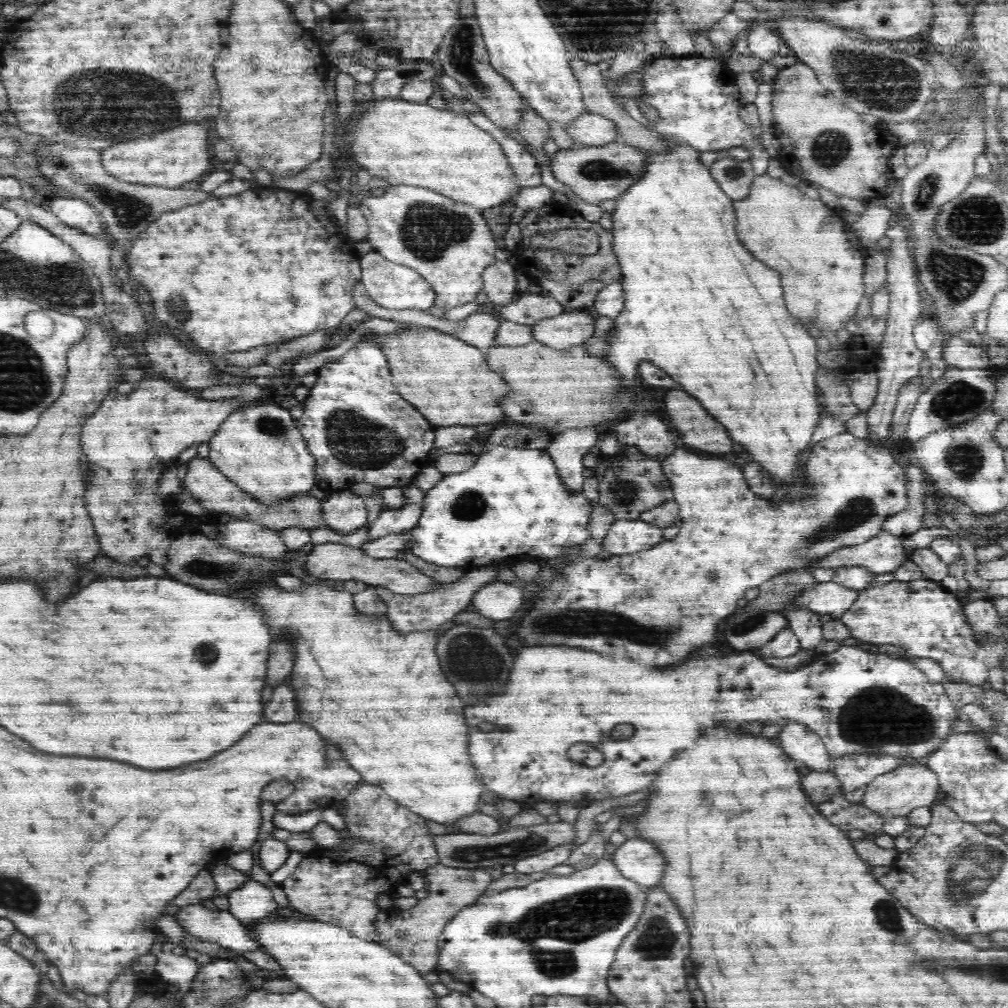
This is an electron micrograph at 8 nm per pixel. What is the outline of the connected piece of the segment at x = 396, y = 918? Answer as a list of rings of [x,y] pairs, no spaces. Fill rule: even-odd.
[[[436,864],[426,868],[425,880],[429,881],[428,896],[419,900],[418,904],[409,911],[392,908],[382,910],[376,916],[376,933],[380,944],[400,956],[400,959],[412,965],[424,976],[435,971],[438,962],[438,937],[446,923],[463,908],[473,905],[479,896],[484,894],[488,884],[492,882],[492,874],[484,869],[466,870],[450,868]]]

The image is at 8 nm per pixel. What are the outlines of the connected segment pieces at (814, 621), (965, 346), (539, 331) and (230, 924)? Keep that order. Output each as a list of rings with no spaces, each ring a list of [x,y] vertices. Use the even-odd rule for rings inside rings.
[[[809,608],[784,609],[781,613],[789,620],[789,625],[798,636],[804,650],[813,650],[822,642],[820,614]]]
[[[959,336],[945,338],[943,343],[942,358],[946,366],[963,369],[985,369],[989,359],[985,350],[978,346],[971,346]]]
[[[560,309],[556,316],[535,321],[530,330],[535,341],[546,347],[568,349],[584,345],[595,336],[595,320],[584,310]]]
[[[205,904],[184,906],[176,918],[192,937],[200,937],[239,954],[261,950],[254,938],[247,934],[243,922],[236,919],[230,911],[206,910]]]

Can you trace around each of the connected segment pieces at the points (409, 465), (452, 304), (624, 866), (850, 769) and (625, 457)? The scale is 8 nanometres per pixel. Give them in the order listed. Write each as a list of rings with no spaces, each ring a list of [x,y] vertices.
[[[374,343],[355,344],[340,358],[322,365],[316,374],[317,381],[304,401],[303,415],[296,420],[296,426],[306,440],[306,448],[314,458],[316,480],[326,483],[333,492],[346,491],[358,483],[368,483],[379,490],[411,485],[420,469],[428,464],[435,440],[434,426],[413,404],[400,396],[382,350]]]
[[[390,185],[381,196],[368,192],[360,200],[360,211],[367,219],[369,227],[366,241],[372,245],[374,251],[381,253],[388,260],[418,270],[437,293],[434,308],[447,311],[483,298],[483,270],[492,262],[496,262],[494,252],[497,244],[489,224],[486,224],[486,220],[480,214],[481,210],[476,210],[470,204],[452,200],[448,196],[442,196],[438,192],[432,192],[429,188],[406,185]]]
[[[626,840],[614,854],[613,863],[624,877],[645,889],[658,887],[662,879],[662,860],[658,860],[658,852],[646,840]]]
[[[848,755],[832,759],[832,771],[839,780],[839,794],[852,792],[876,776],[892,772],[903,764],[899,756]]]
[[[622,444],[618,454],[607,457],[608,467],[598,482],[598,504],[605,506],[616,519],[638,519],[642,512],[673,500],[671,486],[662,472],[662,461]]]

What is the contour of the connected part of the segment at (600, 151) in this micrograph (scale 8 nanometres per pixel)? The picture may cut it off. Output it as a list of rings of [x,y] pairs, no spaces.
[[[611,141],[610,144],[588,145],[588,148],[562,150],[552,162],[554,176],[570,186],[572,191],[589,204],[598,204],[603,200],[613,200],[623,193],[632,181],[641,175],[642,152],[623,141]]]

